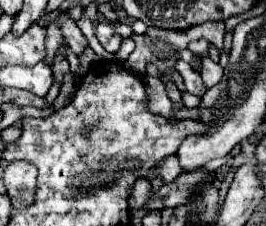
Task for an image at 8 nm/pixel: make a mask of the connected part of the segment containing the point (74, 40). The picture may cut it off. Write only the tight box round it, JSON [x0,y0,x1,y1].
[61,19,89,57]

